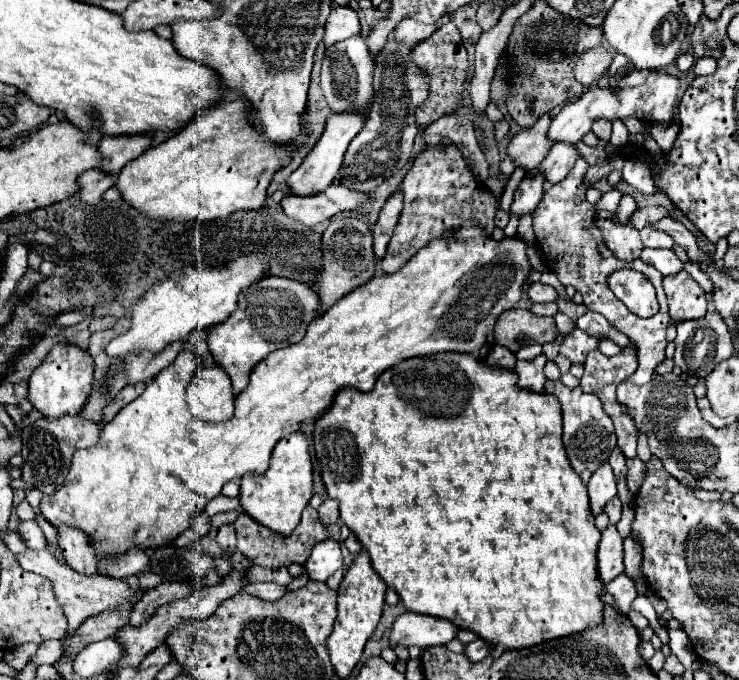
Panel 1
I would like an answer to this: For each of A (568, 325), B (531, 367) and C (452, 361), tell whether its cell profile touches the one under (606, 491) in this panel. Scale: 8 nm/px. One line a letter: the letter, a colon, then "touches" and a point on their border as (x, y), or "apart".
A: apart
B: apart
C: touches (589, 500)

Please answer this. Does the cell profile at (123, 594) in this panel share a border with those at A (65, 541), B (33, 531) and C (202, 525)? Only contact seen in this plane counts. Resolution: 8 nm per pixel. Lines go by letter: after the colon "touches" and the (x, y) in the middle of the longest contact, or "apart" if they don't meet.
A: touches (77, 571)
B: touches (38, 550)
C: apart

